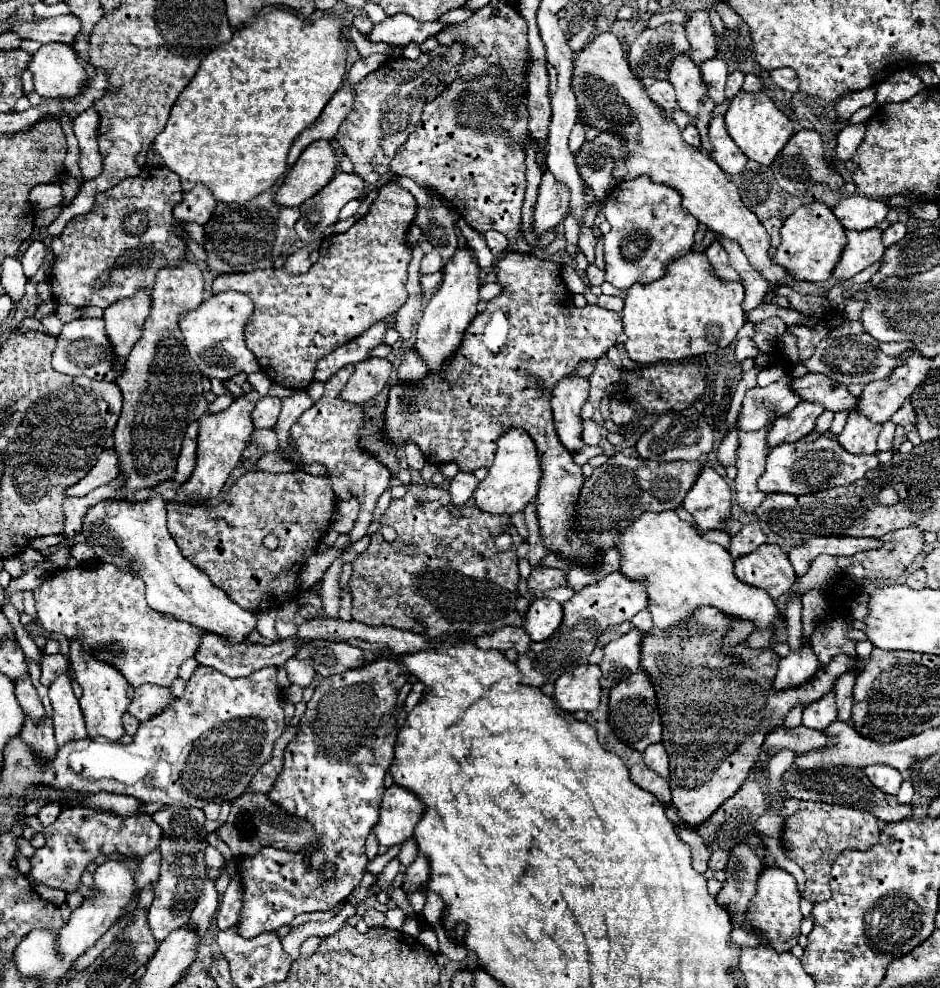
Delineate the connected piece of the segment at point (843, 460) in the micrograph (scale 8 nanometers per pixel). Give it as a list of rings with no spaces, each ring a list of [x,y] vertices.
[[[816,431],[808,433],[796,443],[784,443],[776,449],[772,449],[766,457],[766,471],[758,479],[758,489],[766,495],[770,493],[790,493],[790,495],[808,495],[822,489],[848,485],[858,479],[862,479],[870,469],[876,469],[880,465],[876,453],[862,453],[852,455],[844,451],[836,439],[836,435],[828,433],[820,435]]]

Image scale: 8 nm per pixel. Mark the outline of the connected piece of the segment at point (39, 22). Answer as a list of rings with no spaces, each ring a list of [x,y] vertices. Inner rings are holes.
[[[58,15],[58,17],[48,17],[48,19],[32,19],[24,21],[24,25],[18,25],[12,29],[22,39],[32,39],[38,43],[48,43],[48,41],[62,41],[62,43],[72,43],[74,37],[80,31],[80,21],[74,15]]]

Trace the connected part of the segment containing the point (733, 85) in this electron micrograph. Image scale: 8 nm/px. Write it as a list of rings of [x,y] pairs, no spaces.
[[[740,71],[730,73],[728,75],[728,83],[726,83],[726,97],[732,99],[742,89],[742,83],[744,83],[744,75]]]

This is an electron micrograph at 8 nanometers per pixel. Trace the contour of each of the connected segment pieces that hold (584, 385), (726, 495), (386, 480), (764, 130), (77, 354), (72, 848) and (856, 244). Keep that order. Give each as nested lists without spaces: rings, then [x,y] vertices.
[[[578,373],[560,381],[552,391],[552,411],[556,431],[560,441],[570,453],[584,447],[580,409],[586,399],[588,399],[588,381]]]
[[[706,461],[686,493],[682,507],[694,517],[696,525],[702,531],[710,529],[722,529],[722,519],[730,517],[730,507],[732,507],[732,493],[728,483],[710,467]]]
[[[346,365],[340,371],[336,371],[326,381],[324,395],[308,411],[304,411],[290,429],[290,445],[294,445],[290,461],[296,467],[312,465],[312,463],[324,465],[330,473],[330,483],[334,487],[334,493],[340,499],[358,497],[360,501],[360,513],[356,525],[348,533],[348,543],[342,547],[342,555],[346,549],[350,549],[358,539],[366,535],[368,525],[372,523],[372,511],[376,507],[376,501],[382,495],[382,491],[390,487],[390,479],[392,479],[390,469],[382,461],[378,461],[374,453],[366,451],[360,445],[360,431],[366,421],[364,407],[340,399],[340,393],[352,373],[354,373],[354,365]]]
[[[740,91],[730,101],[724,121],[730,137],[742,149],[742,153],[752,161],[758,161],[760,165],[770,165],[774,157],[780,153],[782,145],[794,135],[794,125],[790,123],[790,119],[782,111],[778,111],[776,105],[762,91],[760,93]]]
[[[76,319],[62,327],[58,335],[58,345],[52,353],[52,367],[64,375],[86,375],[98,381],[114,381],[116,373],[112,371],[112,351],[104,331],[102,319]]]
[[[66,807],[62,809],[60,817],[44,829],[46,843],[44,847],[36,849],[36,853],[30,857],[30,877],[28,881],[32,885],[48,885],[64,889],[66,893],[76,891],[80,883],[82,871],[94,863],[94,859],[100,853],[112,855],[132,855],[132,857],[144,857],[150,851],[158,847],[158,839],[162,835],[160,825],[152,821],[148,813],[132,815],[132,817],[116,817],[112,813],[96,813],[82,807]]]
[[[872,227],[864,231],[846,231],[848,245],[834,269],[834,277],[852,279],[862,269],[880,261],[886,247],[882,243],[882,229]]]

